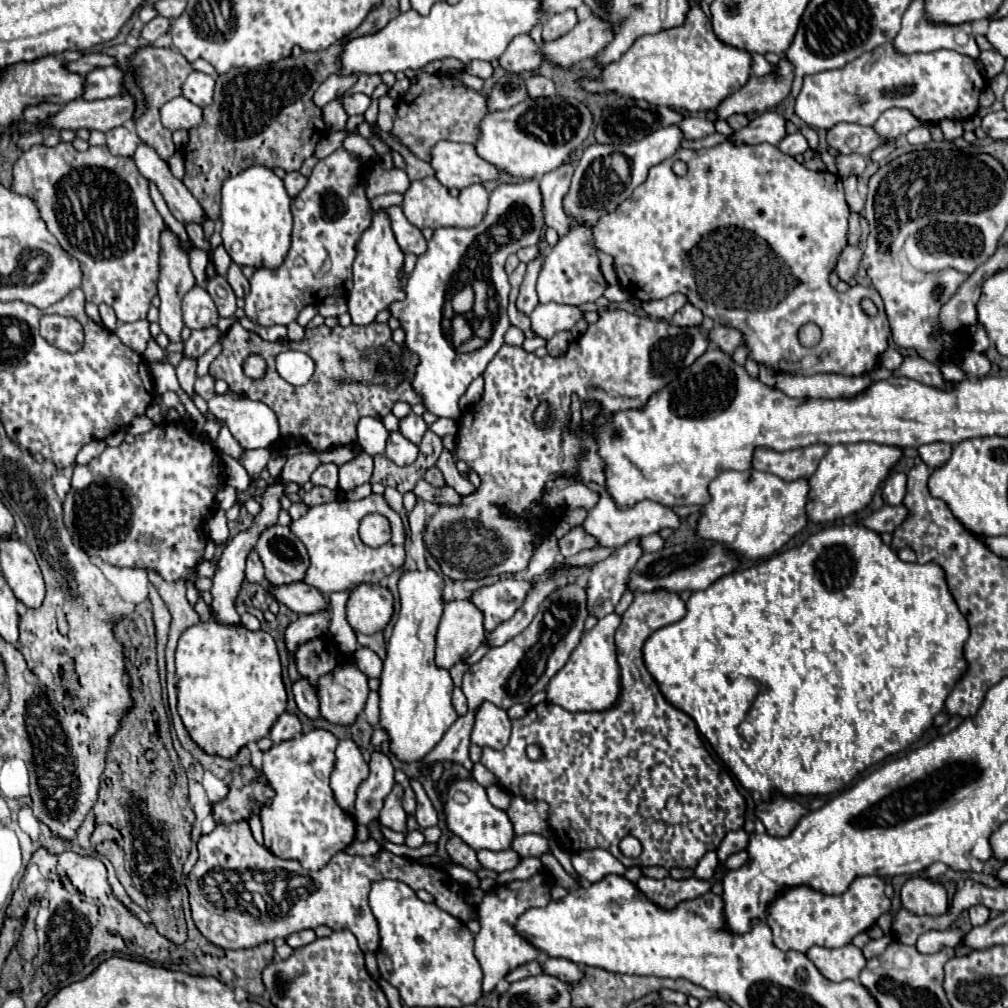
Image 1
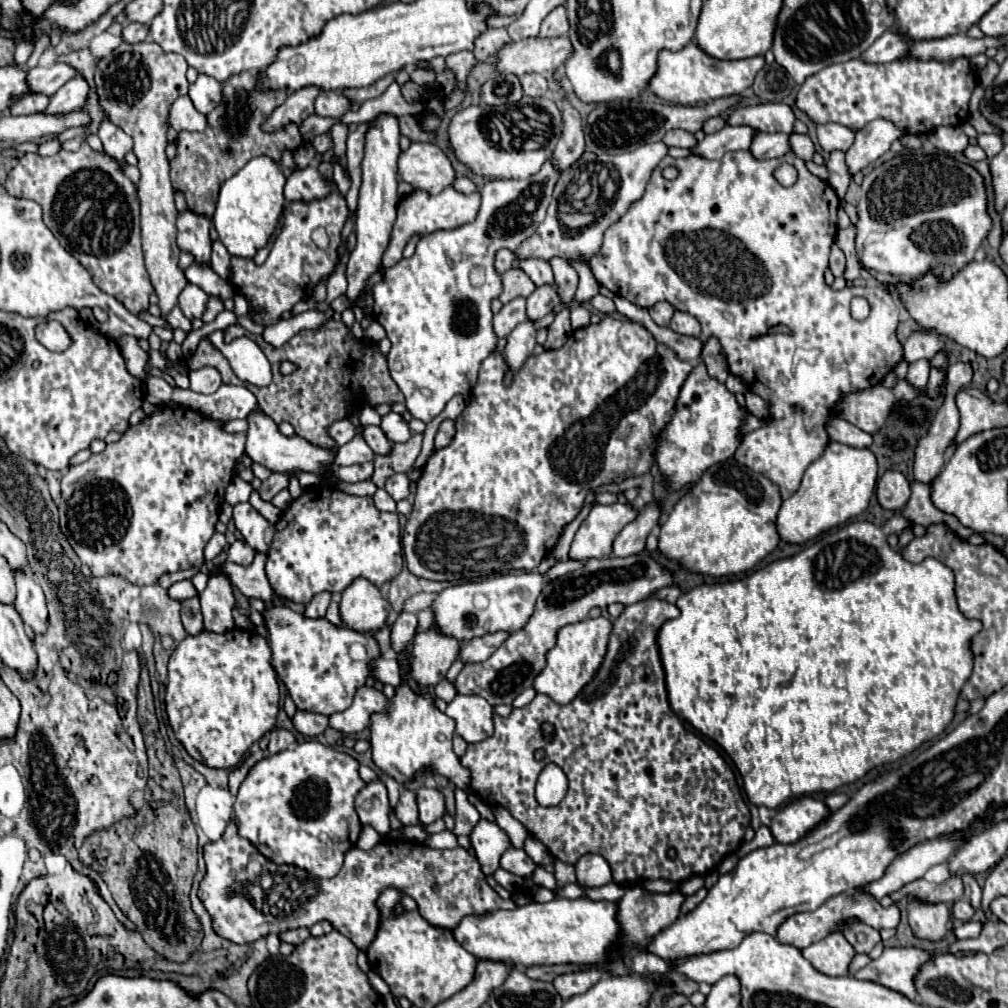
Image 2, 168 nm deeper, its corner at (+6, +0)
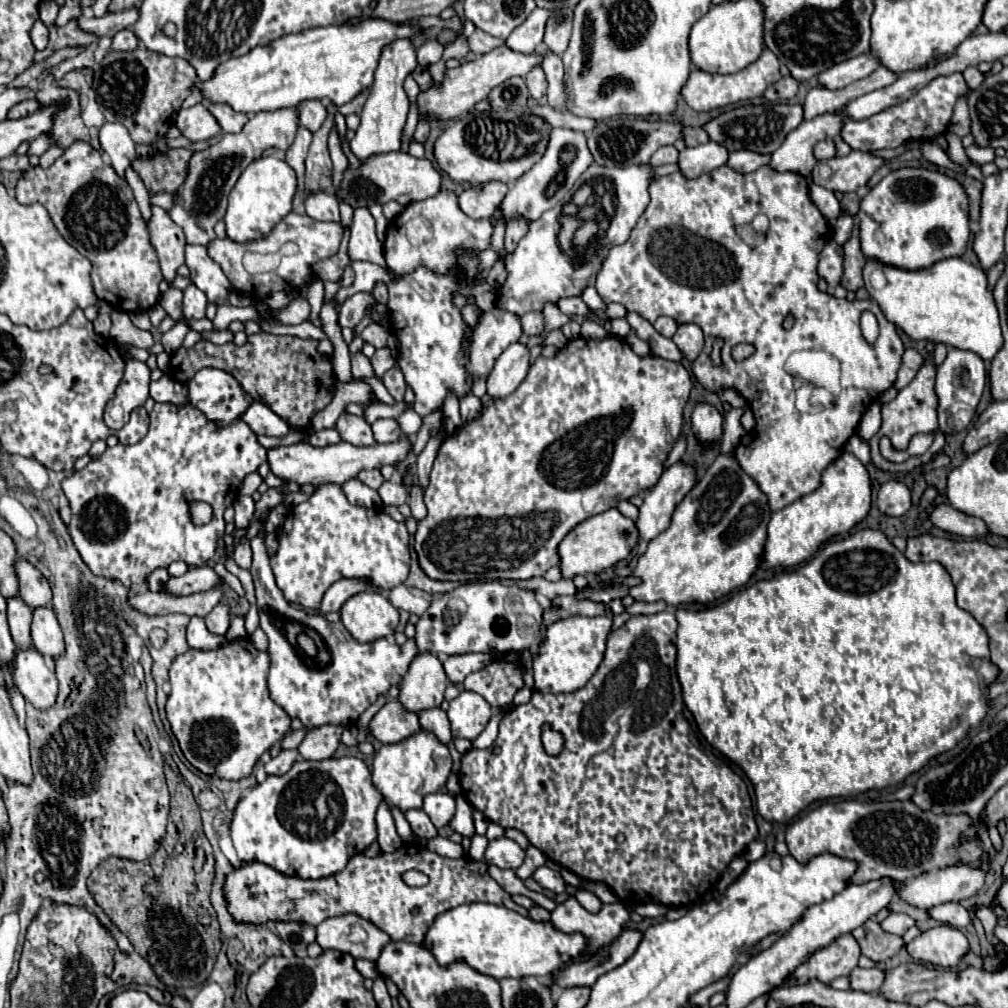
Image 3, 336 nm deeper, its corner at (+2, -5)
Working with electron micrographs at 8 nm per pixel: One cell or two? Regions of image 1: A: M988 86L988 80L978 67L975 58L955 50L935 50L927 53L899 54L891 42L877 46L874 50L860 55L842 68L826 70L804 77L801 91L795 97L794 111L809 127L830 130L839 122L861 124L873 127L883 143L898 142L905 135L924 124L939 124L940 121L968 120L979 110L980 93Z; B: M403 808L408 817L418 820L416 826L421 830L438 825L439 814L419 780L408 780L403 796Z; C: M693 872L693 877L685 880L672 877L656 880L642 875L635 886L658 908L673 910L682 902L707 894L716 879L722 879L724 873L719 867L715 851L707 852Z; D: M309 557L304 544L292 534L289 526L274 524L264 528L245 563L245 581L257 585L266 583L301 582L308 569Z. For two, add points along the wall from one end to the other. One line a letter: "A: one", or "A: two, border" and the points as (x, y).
A: two, border (921, 123), (907, 109), (891, 107), (886, 109), (875, 120), (873, 126)
B: two, border (407, 783), (415, 796), (416, 804), (413, 817)
C: two, border (718, 866), (714, 871), (714, 876), (708, 880), (693, 877)
D: two, border (252, 549), (259, 557), (263, 566), (264, 580), (266, 582)

